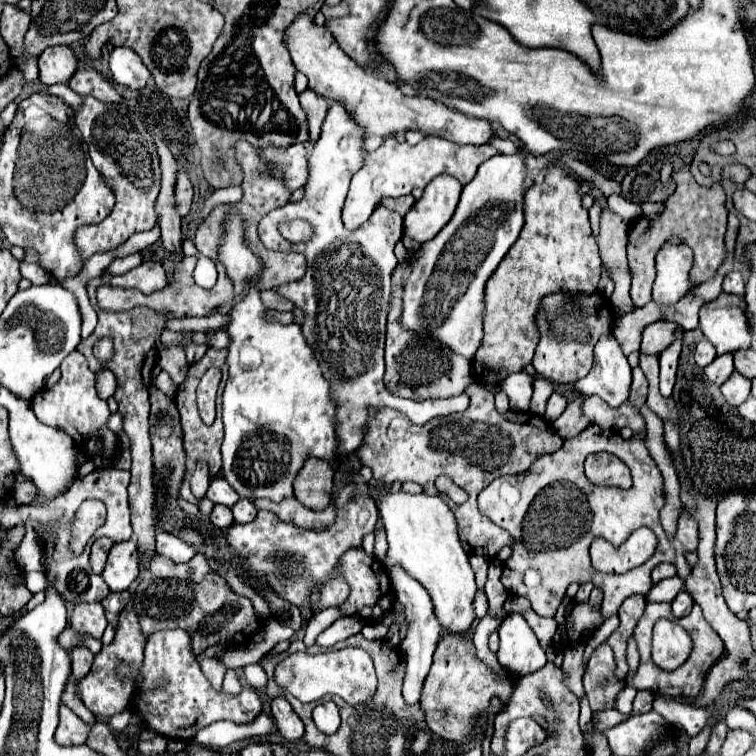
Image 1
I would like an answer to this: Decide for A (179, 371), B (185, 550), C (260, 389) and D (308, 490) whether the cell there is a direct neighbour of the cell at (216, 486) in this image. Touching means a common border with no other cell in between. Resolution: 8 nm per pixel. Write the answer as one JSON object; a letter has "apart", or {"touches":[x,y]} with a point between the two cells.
{"A":"apart","B":"apart","C":{"touches":[230,486]},"D":"apart"}

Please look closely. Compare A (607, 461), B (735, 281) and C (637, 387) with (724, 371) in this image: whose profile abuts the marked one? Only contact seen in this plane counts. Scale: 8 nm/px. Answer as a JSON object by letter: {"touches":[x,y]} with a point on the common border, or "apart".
{"A":"apart","B":"apart","C":"apart"}

